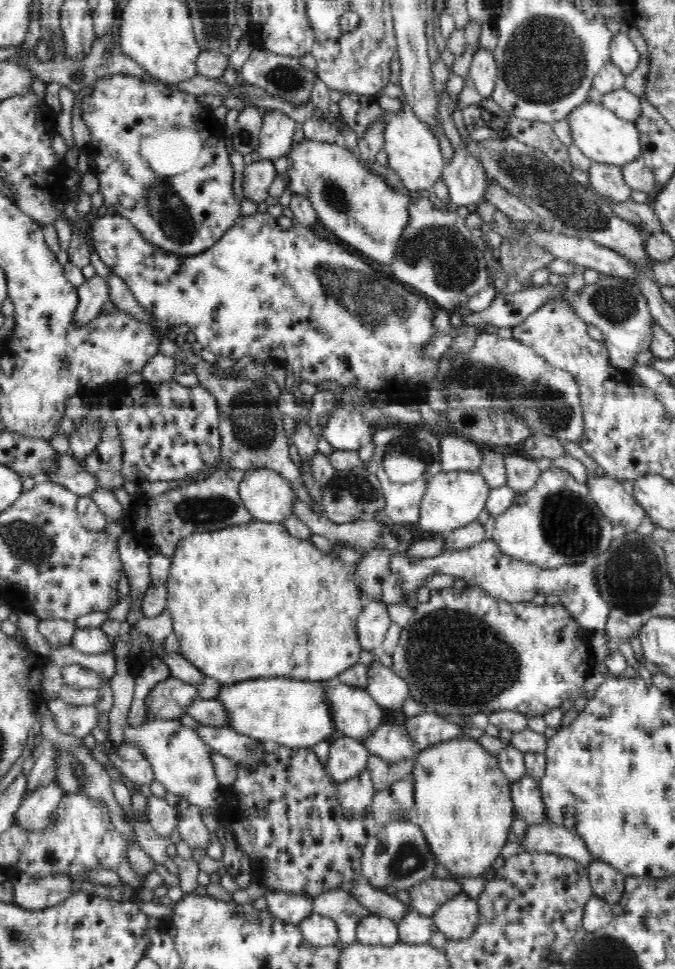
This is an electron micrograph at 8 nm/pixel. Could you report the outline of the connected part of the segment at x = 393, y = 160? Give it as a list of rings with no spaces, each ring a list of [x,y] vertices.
[[[404,102],[401,111],[392,116],[384,131],[384,148],[389,167],[400,176],[409,192],[428,189],[435,182],[442,180],[444,160],[440,153],[440,142],[434,132],[422,120],[415,116],[413,109]]]

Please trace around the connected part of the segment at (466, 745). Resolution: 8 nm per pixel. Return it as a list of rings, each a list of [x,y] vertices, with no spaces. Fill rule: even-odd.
[[[452,738],[419,751],[410,778],[414,779],[414,806],[410,820],[424,833],[437,864],[442,864],[454,876],[478,878],[490,870],[502,846],[511,839],[510,824],[515,819],[511,783],[500,770],[498,759],[474,739]]]

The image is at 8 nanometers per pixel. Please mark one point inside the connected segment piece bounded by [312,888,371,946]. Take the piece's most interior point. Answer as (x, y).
(341, 906)

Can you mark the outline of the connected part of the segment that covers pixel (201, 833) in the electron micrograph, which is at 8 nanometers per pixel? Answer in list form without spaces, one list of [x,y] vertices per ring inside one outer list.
[[[190,805],[186,810],[178,812],[178,826],[180,838],[192,848],[206,851],[212,842],[212,833],[202,823],[202,813],[199,805]]]

